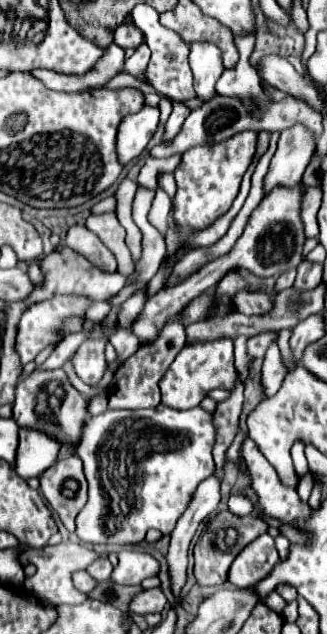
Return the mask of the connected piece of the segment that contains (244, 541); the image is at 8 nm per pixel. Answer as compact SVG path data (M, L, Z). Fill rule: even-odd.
M220 511L220 513L206 525L206 529L202 531L202 535L200 535L200 539L198 539L196 547L194 547L194 577L196 577L196 583L198 583L198 585L204 585L204 587L212 587L212 585L222 585L222 583L226 583L226 575L228 575L228 569L230 569L234 557L236 557L248 543L252 543L256 537L260 537L262 533L266 533L266 529L268 529L268 525L266 525L260 517L256 517L256 515L252 515L252 517L236 517L236 515L232 515L230 511ZM248 519L258 519L258 527L248 527Z

